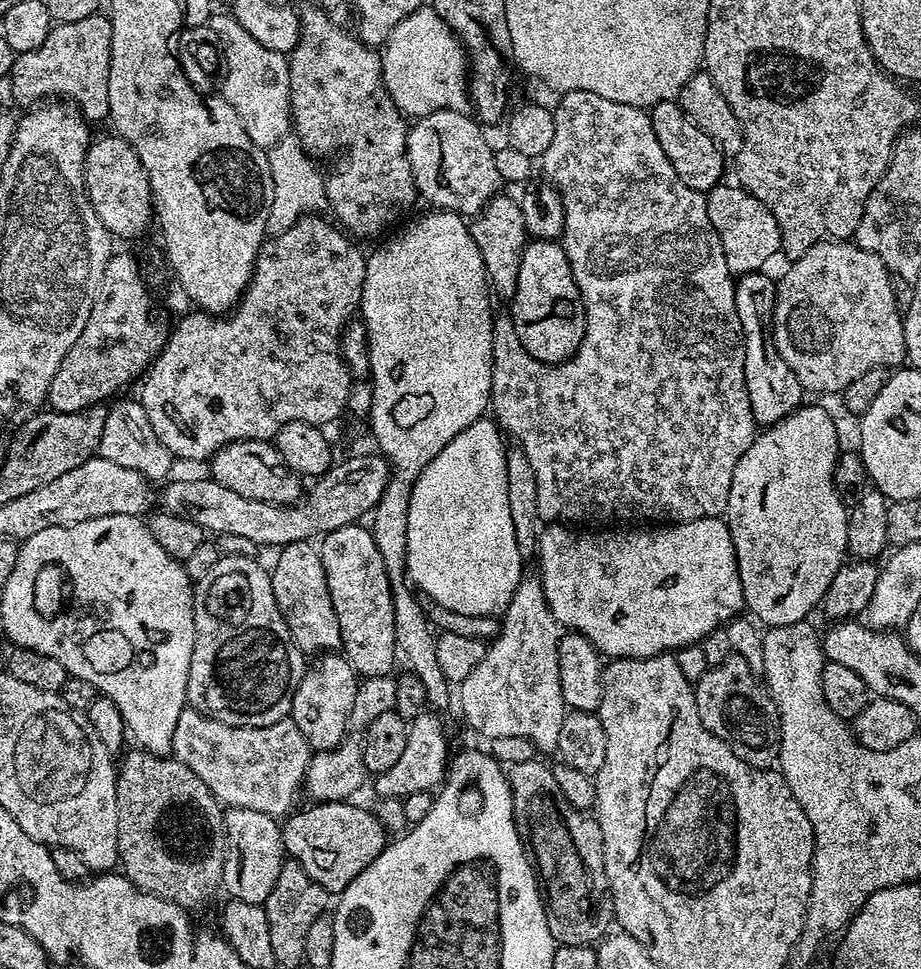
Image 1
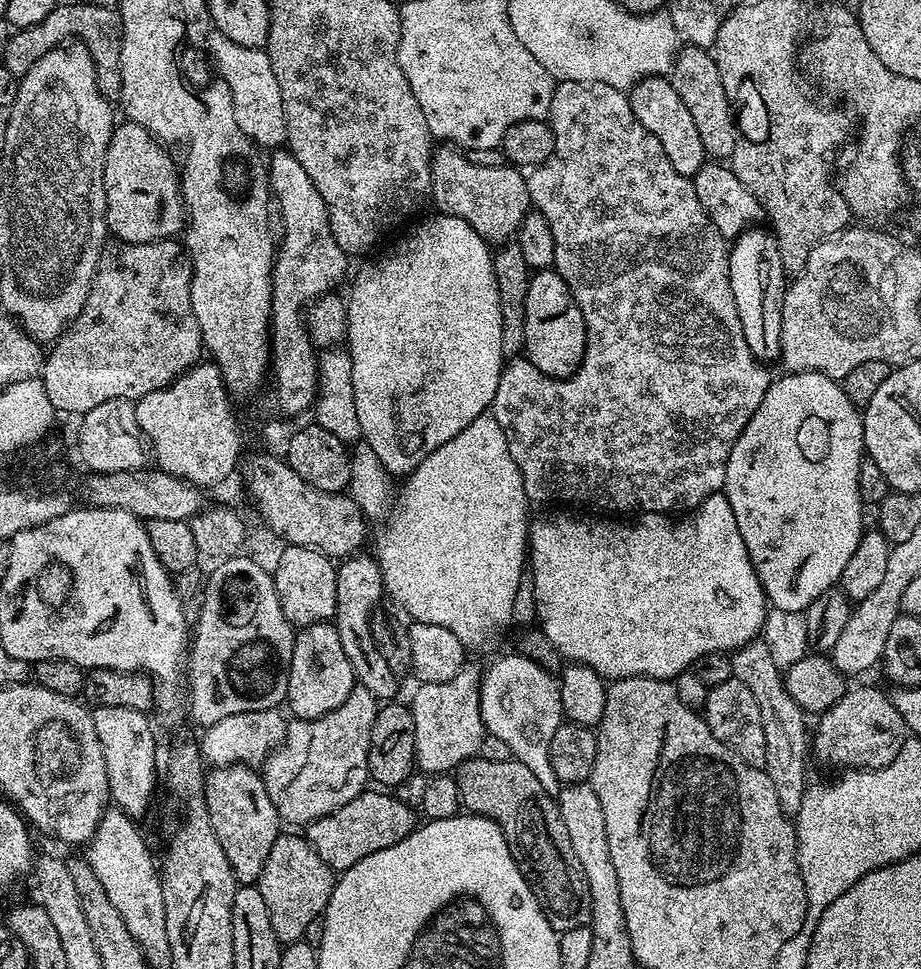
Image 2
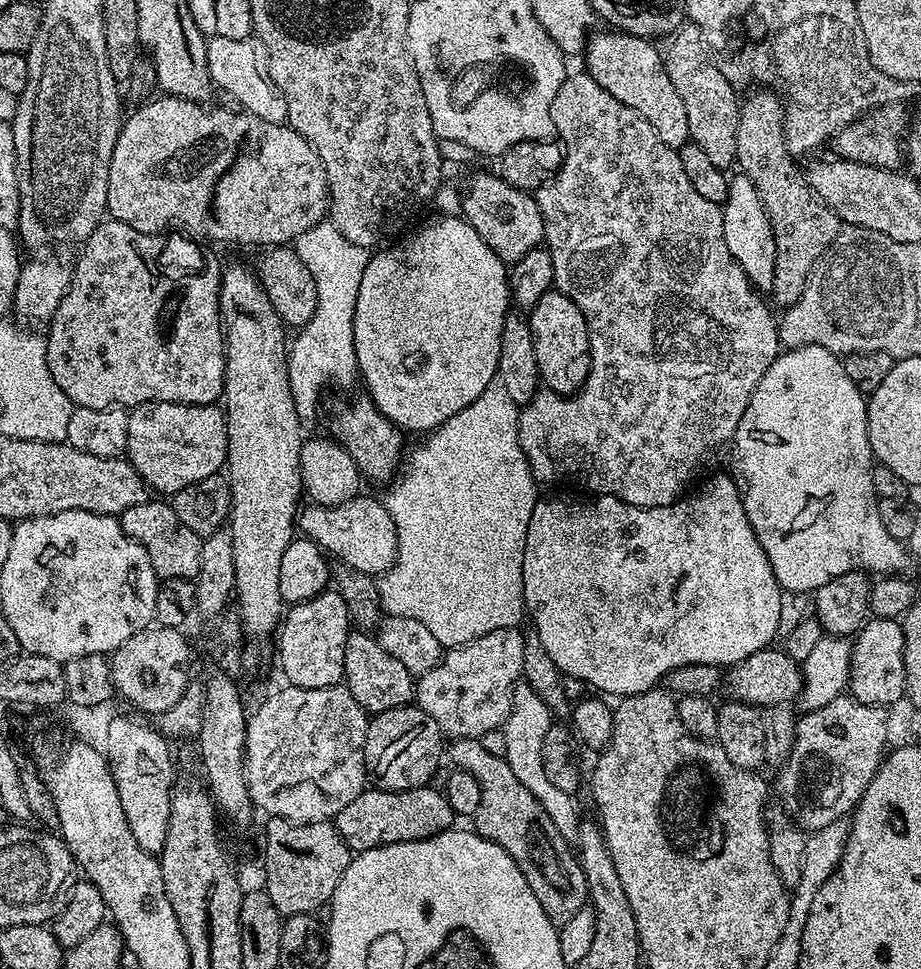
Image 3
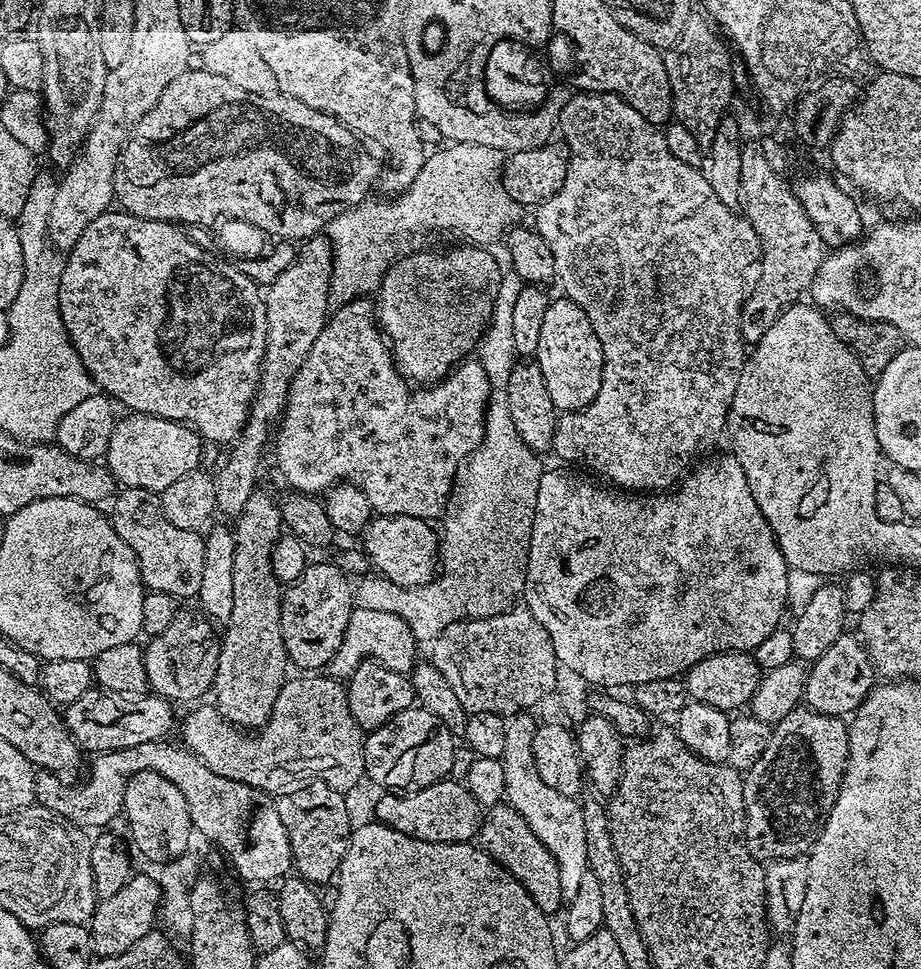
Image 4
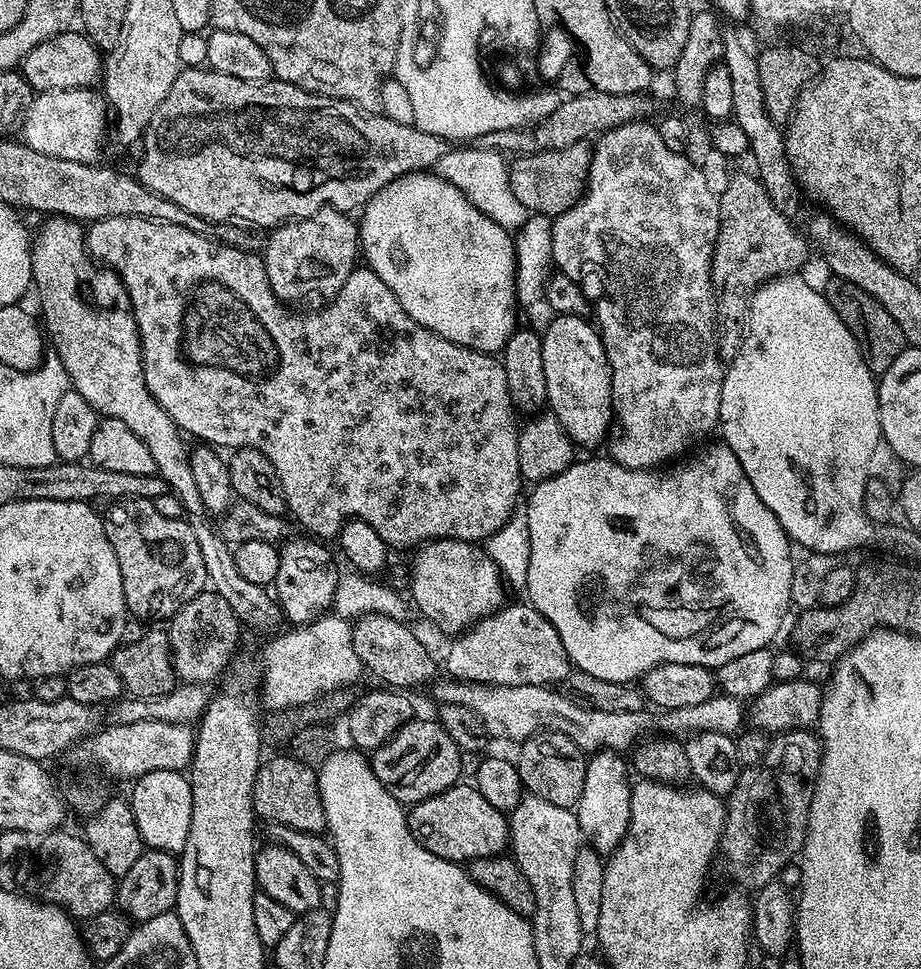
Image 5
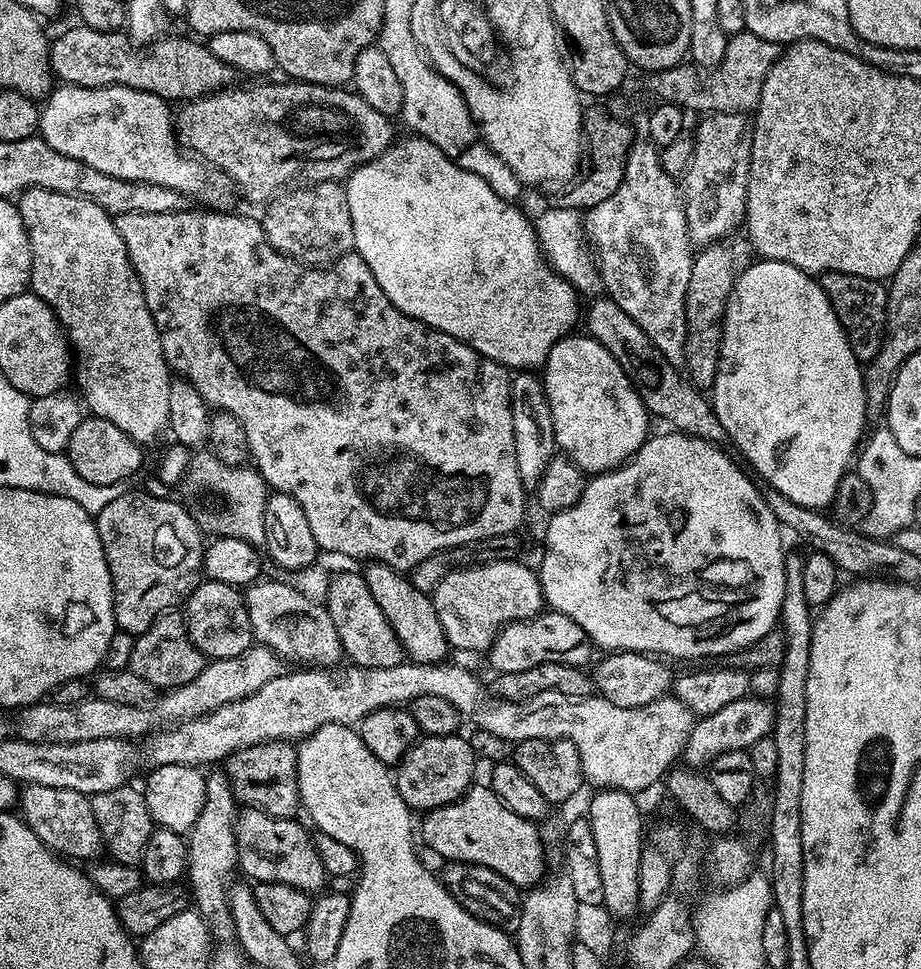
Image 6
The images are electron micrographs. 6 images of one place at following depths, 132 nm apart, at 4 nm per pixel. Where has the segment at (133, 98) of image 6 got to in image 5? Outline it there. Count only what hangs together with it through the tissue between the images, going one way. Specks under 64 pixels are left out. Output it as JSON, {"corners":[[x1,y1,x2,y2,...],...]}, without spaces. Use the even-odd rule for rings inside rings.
{"corners":[[75,88,74,90,37,92,33,95,30,106,24,115,22,140,34,150,38,150,38,154,50,154,54,158,70,158,70,162,96,164,100,156,100,143,104,140,104,127,107,124,109,127,110,112,99,91,92,88]]}

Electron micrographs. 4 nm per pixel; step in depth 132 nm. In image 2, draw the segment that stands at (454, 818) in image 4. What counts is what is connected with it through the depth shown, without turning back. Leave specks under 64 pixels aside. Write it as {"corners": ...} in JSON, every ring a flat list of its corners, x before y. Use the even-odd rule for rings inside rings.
{"corners":[[358,793,346,806,312,821,306,828,306,839,314,846,318,858,326,862,333,873,345,872,362,858,378,850,386,850,402,842,418,827,418,812,415,807,402,802,395,794]]}

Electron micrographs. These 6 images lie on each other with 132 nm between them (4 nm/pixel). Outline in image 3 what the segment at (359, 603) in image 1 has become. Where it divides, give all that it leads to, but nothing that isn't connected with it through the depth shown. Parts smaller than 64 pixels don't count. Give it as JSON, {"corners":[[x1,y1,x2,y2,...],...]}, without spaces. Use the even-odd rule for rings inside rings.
{"corners":[[356,630,349,635,344,651,343,683,350,694,354,694,354,702,369,714,405,707,414,696,414,678,398,658,382,650,379,639,372,637,371,640,368,636,371,635,364,630]]}

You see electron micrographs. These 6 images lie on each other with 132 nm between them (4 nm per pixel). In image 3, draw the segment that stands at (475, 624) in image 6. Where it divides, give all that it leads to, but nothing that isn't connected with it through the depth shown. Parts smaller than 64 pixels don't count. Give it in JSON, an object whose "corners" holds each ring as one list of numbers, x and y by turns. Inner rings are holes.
{"corners":[[361,494,350,502,333,508,312,504,298,516,298,528,307,539,324,549,329,557,341,560,354,570,362,570,367,576,381,577,396,562,396,527,388,509,379,499]]}

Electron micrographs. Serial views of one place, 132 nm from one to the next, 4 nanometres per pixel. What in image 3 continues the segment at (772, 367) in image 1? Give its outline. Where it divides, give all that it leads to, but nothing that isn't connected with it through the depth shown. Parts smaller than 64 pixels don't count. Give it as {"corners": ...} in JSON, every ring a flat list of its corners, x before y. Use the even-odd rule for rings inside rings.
{"corners":[[743,174,733,175,728,182,726,198,722,205,722,234,726,238,726,247,742,266,746,278,757,290,771,289,774,282,774,234,770,226,770,218,762,206,762,198,758,198,758,190,754,182]]}

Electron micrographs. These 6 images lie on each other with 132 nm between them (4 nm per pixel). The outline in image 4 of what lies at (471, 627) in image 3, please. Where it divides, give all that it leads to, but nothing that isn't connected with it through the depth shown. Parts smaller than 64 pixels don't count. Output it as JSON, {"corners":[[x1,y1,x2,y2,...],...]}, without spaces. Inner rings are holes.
{"corners":[[511,270,505,271,496,288,496,297,492,300,492,317,478,345,478,359,482,370,486,370,488,381,492,387,492,396,488,400,488,413,484,419,484,437,471,456,464,461,459,473,458,483,454,488,456,509,443,521,442,539,440,540,439,559,442,571,428,584,421,588,403,588,386,579,364,578,355,585,354,600,359,607,366,610,385,611,386,614,397,615,406,622,416,636,417,641,431,642,441,636,448,626,460,620,482,620,496,614,507,612,521,599,524,591,524,571,528,565,528,547,534,522,534,510,538,506,538,482,546,471,540,465,541,457,522,438,518,438,518,430,514,430,514,421,510,419,510,402,506,394,506,382,510,382,510,370,518,362,514,350,514,330,512,328,512,312,518,294,526,287,520,276]]}

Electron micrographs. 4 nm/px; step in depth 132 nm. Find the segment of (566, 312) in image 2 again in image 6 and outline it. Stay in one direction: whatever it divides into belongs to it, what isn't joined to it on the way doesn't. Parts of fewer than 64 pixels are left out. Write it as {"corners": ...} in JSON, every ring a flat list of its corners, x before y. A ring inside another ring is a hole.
{"corners":[[587,334,562,336,552,347,542,365,544,393,550,404,550,418,554,422,554,438,557,449,573,460,585,474,610,472,625,464,649,439,648,420,650,413,636,392,632,379,610,358,606,350,593,336]]}

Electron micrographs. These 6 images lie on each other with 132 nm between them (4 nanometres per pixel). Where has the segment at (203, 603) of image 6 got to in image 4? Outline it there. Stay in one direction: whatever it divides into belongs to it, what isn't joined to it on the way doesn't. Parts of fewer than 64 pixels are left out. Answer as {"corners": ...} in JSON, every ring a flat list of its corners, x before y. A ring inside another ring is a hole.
{"corners":[[177,611,174,622,162,634,151,637,143,649,144,665,149,689,155,695,171,702,177,700,196,700,209,695,218,670,220,640,217,629,211,620,199,611],[216,631,216,632,215,632]]}

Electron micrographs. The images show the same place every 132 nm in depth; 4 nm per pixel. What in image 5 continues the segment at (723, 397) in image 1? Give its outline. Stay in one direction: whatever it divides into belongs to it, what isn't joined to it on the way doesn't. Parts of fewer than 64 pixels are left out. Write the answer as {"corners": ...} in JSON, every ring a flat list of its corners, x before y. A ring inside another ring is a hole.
{"corners":[[637,122,620,125,603,133,595,141,584,195,580,197,577,204,570,206,570,210,566,210,561,216,552,220,552,263,565,276,578,284,584,292,584,297,589,300,594,316,596,312,594,324,608,350,608,364,612,368,614,424,617,429,620,427,620,433,616,437,615,435,611,437,611,440,613,439,611,459,627,468,656,470,683,457,689,450,695,449,701,443,699,440,711,428,717,427,720,419,720,399,726,364,720,359,718,351,717,289,712,283,712,255,716,249,716,239,720,230,718,192,717,189,712,189,712,184,708,181,707,174,704,173,705,169,701,165,691,164,684,153,668,149,666,142,662,142,659,127,655,123,650,123]]}

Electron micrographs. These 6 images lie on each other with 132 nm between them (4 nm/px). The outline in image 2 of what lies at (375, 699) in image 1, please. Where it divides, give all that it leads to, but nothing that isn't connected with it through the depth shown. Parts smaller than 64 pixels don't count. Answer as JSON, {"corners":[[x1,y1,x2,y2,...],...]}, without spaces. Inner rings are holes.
{"corners":[[353,687,351,694,346,698,344,704,338,706,334,710,330,710,325,716,317,716,315,720,297,720,293,719,286,728,286,745,288,744,288,752,292,755,292,764,296,769,288,776,288,814,286,810,286,820,292,824,301,824,307,826,312,821,322,818,326,814,330,814,334,810,338,810,342,806,346,806,346,802,350,802,358,793,365,791,366,785,370,779,368,774,368,747,370,746,370,730,374,726,374,718,378,711,378,701,365,688]]}

